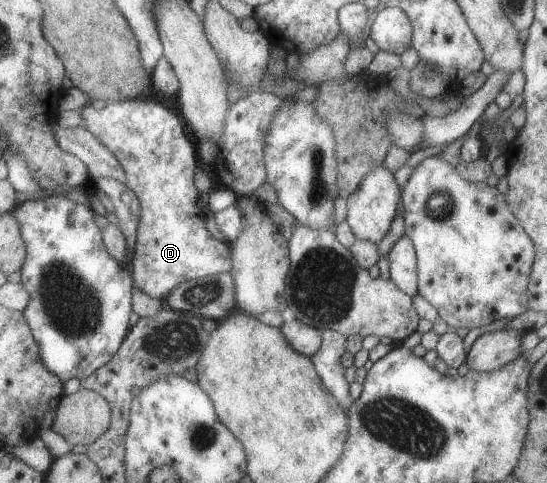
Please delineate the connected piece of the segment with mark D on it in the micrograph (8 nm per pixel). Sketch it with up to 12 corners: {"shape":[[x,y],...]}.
{"shape":[[79,108],[139,199],[132,285],[158,300],[229,272],[181,115]]}

